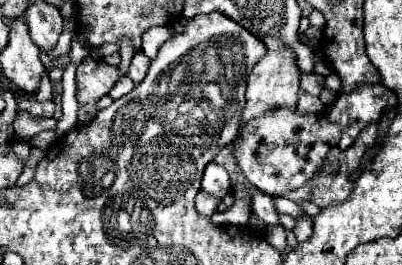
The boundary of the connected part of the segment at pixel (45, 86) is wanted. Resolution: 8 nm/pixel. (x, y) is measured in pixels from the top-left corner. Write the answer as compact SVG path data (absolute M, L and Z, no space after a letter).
M46 68L45 74L41 78L37 93L35 94L35 98L40 102L51 100L52 90L52 84L49 79L49 69Z

